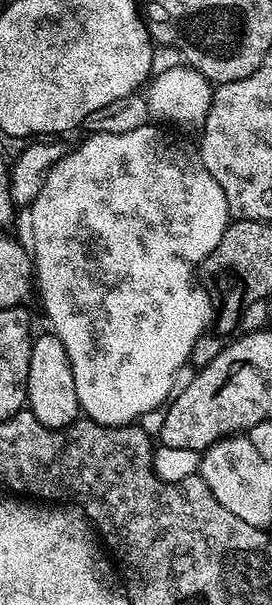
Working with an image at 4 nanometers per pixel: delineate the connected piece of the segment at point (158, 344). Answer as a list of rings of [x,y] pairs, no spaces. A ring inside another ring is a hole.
[[[148,123],[124,133],[92,133],[84,136],[84,141],[76,149],[72,148],[48,171],[37,199],[29,206],[29,245],[33,250],[33,277],[37,282],[37,297],[39,295],[43,300],[43,309],[51,320],[50,328],[61,339],[61,343],[65,343],[65,351],[73,367],[73,383],[77,383],[77,399],[82,416],[97,425],[111,428],[138,422],[147,412],[163,403],[177,369],[192,360],[191,352],[194,351],[199,336],[210,327],[211,317],[213,321],[212,298],[197,280],[196,270],[215,250],[217,243],[221,243],[231,217],[225,203],[225,191],[221,191],[221,183],[217,183],[217,179],[209,175],[198,152],[191,150],[190,153],[185,146],[178,145],[169,134],[162,133],[158,128],[162,129],[158,124]]]

